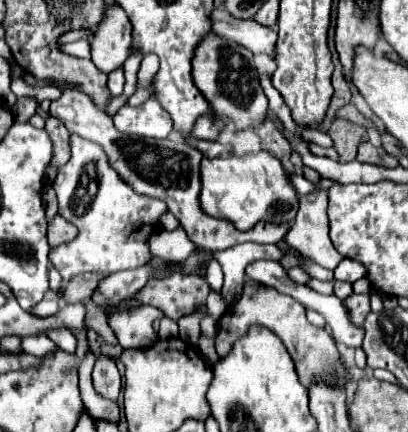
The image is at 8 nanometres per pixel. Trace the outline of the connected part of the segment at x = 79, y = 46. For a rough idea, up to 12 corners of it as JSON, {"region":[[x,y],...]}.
{"region":[[90,41],[62,45],[74,57],[90,57]]}

